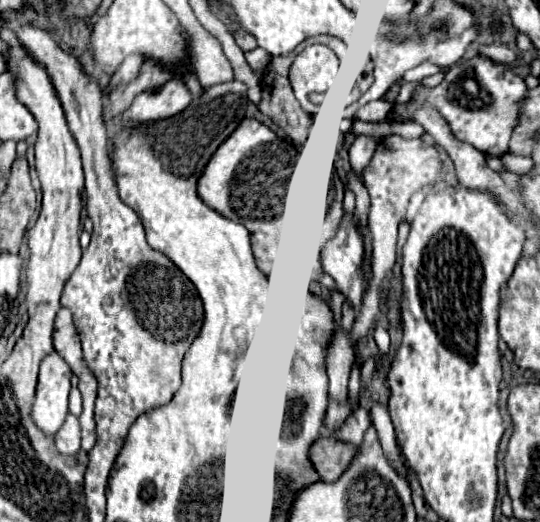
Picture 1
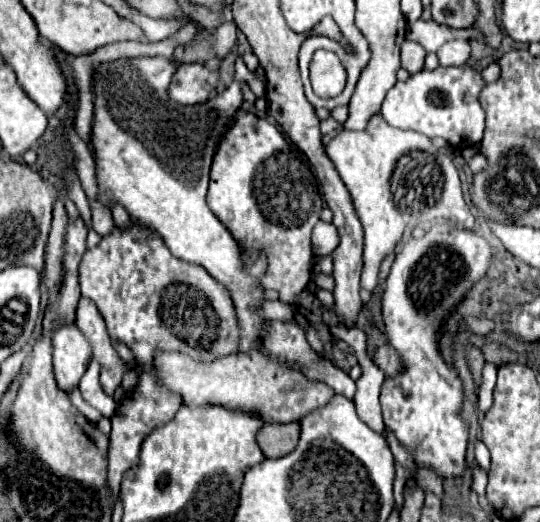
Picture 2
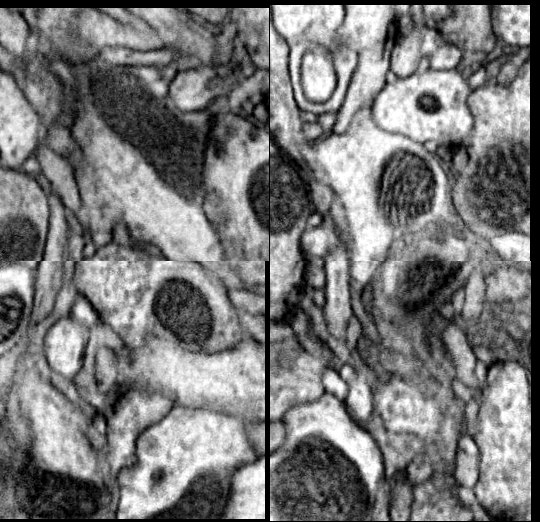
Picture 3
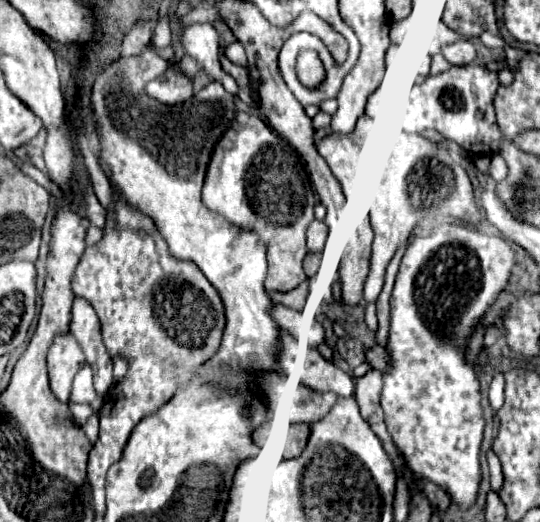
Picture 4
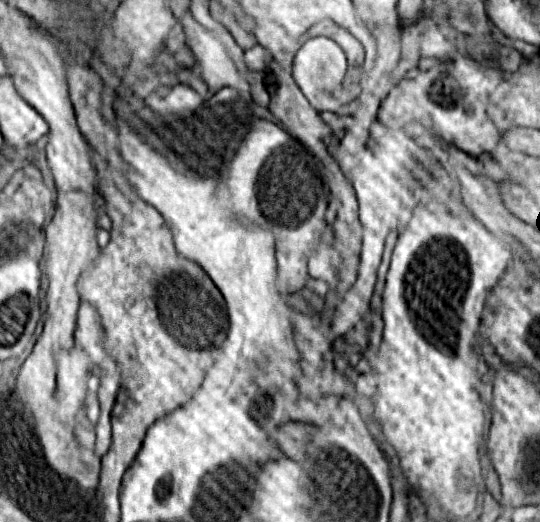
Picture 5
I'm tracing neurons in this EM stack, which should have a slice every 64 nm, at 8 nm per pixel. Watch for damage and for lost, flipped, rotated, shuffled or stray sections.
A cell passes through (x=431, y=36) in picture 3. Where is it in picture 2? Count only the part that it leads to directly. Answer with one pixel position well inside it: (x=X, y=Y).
(x=428, y=33)

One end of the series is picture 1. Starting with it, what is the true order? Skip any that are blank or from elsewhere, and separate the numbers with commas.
1, 5, 4, 2, 3

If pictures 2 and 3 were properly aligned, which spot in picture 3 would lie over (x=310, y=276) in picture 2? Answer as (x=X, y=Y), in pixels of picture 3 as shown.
(x=300, y=275)

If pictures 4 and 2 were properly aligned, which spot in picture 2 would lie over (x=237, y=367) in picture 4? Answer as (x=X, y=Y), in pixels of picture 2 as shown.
(x=245, y=369)

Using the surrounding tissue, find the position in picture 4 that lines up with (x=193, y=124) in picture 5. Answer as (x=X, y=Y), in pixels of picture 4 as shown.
(x=182, y=121)

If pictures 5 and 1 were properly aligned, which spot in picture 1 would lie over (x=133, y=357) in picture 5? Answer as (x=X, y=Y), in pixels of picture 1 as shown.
(x=112, y=354)

